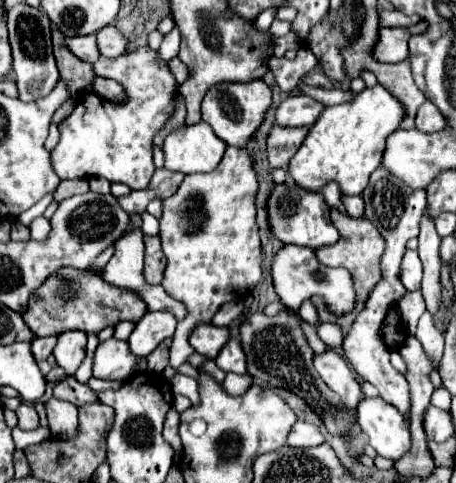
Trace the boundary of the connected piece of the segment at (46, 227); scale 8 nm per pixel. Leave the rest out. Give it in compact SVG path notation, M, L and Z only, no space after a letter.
M36 217L32 223L30 223L30 237L36 239L36 241L44 241L50 233L50 221L46 217Z

